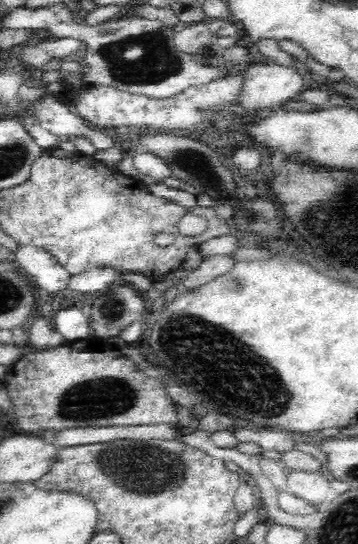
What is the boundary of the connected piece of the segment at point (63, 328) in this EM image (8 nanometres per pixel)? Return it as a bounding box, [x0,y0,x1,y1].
[52,308,88,342]

